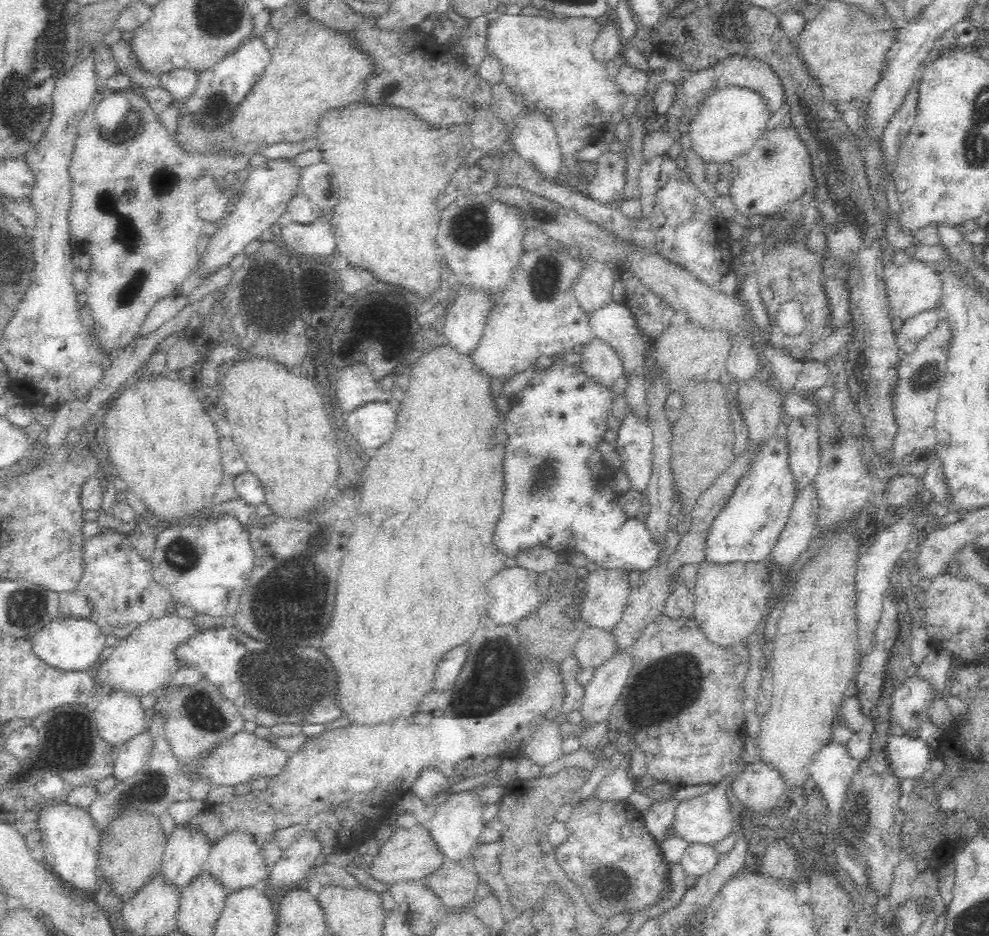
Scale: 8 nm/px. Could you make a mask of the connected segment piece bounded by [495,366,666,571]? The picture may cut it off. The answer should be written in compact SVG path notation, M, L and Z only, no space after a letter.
M576 366L572 378L562 378L562 373L546 374L546 372L538 371L531 378L526 387L522 390L522 402L516 400L516 404L511 404L511 411L507 415L507 428L509 429L509 441L506 447L504 459L504 476L506 490L504 495L503 511L496 527L496 542L498 546L515 556L520 551L530 548L536 544L544 544L555 551L560 549L560 546L570 546L575 548L578 553L585 554L590 566L602 568L624 568L631 570L646 570L654 566L659 560L664 557L665 545L664 542L658 542L658 539L648 530L645 521L642 517L628 516L623 512L620 506L618 496L614 494L612 488L606 484L602 484L600 476L604 475L604 460L598 451L598 443L604 440L606 433L606 417L612 415L613 391L612 387L602 384L595 378L590 378L582 369Z

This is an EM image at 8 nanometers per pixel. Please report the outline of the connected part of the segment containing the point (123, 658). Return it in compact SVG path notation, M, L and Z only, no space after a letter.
M174 611L169 615L142 622L126 638L112 641L114 652L107 659L101 660L98 677L107 687L128 690L138 697L157 693L183 666L178 659L178 647L202 629L196 620L180 617Z

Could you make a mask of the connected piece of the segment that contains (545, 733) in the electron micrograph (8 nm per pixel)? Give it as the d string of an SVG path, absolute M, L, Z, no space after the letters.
M547 718L538 724L529 744L525 747L524 754L540 764L550 764L563 754L563 741L562 730L556 718Z

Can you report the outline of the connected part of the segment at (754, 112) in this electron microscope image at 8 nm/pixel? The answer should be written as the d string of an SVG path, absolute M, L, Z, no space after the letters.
M745 86L716 87L693 111L688 133L693 150L703 160L722 162L728 166L732 159L746 153L762 138L772 115L768 101L759 92Z

